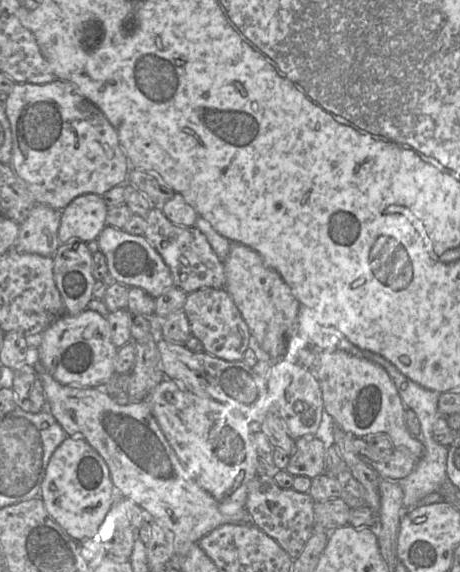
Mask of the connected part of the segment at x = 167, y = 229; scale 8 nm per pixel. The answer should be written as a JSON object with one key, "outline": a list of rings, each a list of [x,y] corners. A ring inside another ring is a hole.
{"outline":[[[153,207],[145,219],[147,228],[144,237],[158,251],[166,265],[169,267],[173,276],[174,286],[180,288],[187,294],[191,294],[203,288],[222,289],[225,287],[226,275],[224,263],[219,260],[206,236],[199,229],[195,226],[179,227],[175,225],[166,217],[159,207]]]}

